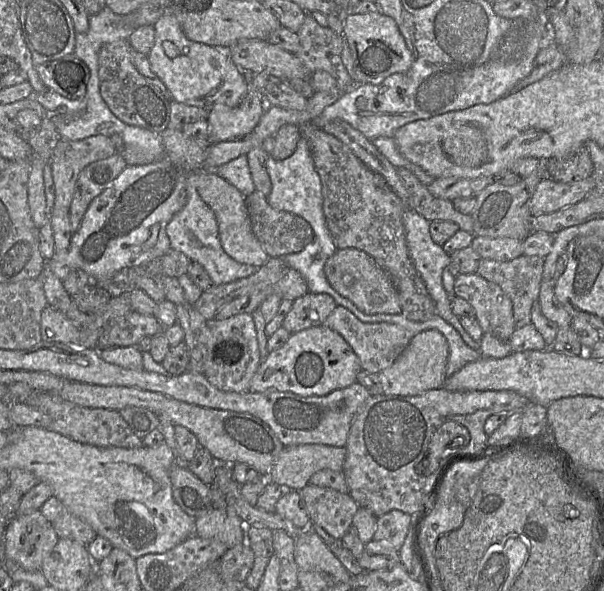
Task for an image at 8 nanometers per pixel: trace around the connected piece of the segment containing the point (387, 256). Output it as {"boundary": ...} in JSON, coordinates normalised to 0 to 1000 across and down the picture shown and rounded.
{"boundary":[[[517,208],[497,213],[530,298],[535,359],[558,421],[591,420],[614,435],[649,472],[662,503],[664,531],[700,545],[724,531],[720,513],[675,426],[667,364],[674,354],[626,293],[608,284],[563,237]]]}

